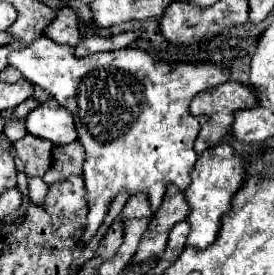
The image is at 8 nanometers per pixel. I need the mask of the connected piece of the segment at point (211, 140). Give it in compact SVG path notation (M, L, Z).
M234 80L224 82L212 90L200 92L192 100L190 112L196 116L206 114L210 120L202 126L198 134L194 143L195 152L202 154L206 148L216 146L226 134L230 134L234 112L244 110L244 108L254 108L256 104L258 104L258 96L254 94L254 90Z

